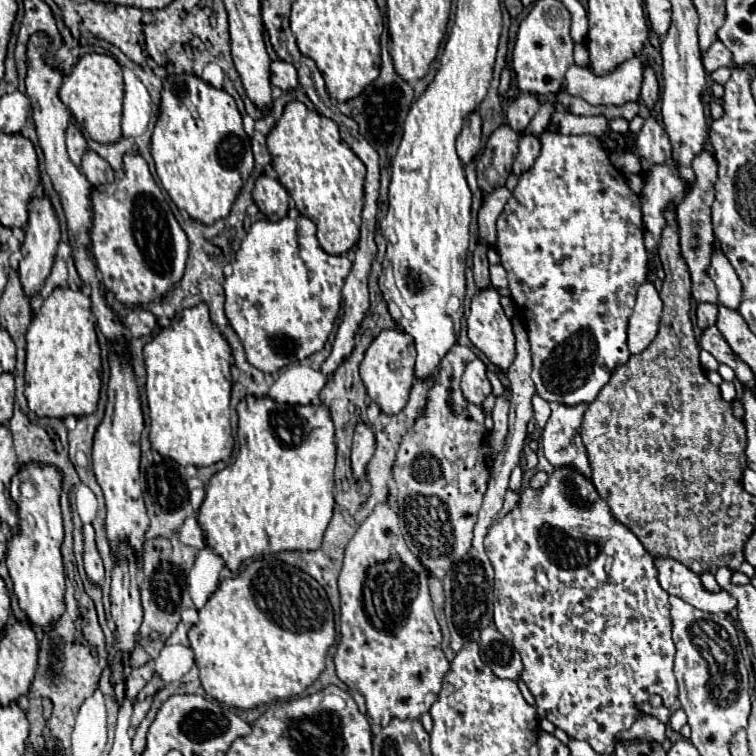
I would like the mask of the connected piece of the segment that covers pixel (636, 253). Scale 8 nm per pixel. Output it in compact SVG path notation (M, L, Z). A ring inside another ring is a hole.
M544 131L540 143L542 151L536 163L520 175L512 199L498 217L496 249L508 275L512 301L530 337L536 393L554 403L592 403L612 371L630 357L626 343L628 317L636 291L648 275L640 199L610 163L610 153L600 137Z

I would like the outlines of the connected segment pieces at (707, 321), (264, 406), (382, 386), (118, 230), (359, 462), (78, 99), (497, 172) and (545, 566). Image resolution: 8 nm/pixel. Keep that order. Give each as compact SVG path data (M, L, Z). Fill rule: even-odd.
M700 303L696 309L696 323L700 329L714 325L718 319L718 305L716 303Z
M246 397L238 411L238 443L240 453L232 465L218 471L208 487L206 499L198 511L198 525L206 537L206 545L222 557L224 565L236 573L240 563L258 555L280 551L316 551L334 509L334 427L328 409L322 403L308 407L292 407L276 403L268 397Z
M400 329L382 331L368 347L364 361L360 365L360 377L364 381L368 397L380 407L382 413L396 415L406 407L410 387L414 383L414 375L412 375L414 359L416 359L416 349L412 337Z
M138 153L124 157L124 177L120 181L100 185L92 191L92 211L94 211L94 221L92 221L90 237L92 237L92 253L96 259L96 267L102 275L104 287L110 293L114 293L114 297L120 303L124 303L128 309L134 309L154 299L160 299L178 287L188 259L188 239L182 227L178 225L176 217L172 215L160 187L150 175L148 163Z
M358 423L354 429L354 447L352 447L352 473L354 475L364 475L364 467L374 455L374 449L376 449L376 439L374 439L372 427L366 423Z
M90 53L84 55L72 69L68 77L64 77L60 87L60 101L70 109L74 119L88 131L88 135L102 143L110 145L122 137L120 119L122 119L122 67L110 55Z
M500 125L488 139L484 153L478 159L478 185L490 193L496 185L504 185L512 173L512 161L518 153L518 133L508 125Z
M556 467L554 473L548 475L548 481L540 489L526 487L520 495L518 505L508 511L500 521L494 521L484 537L484 549L490 557L494 569L494 623L496 629L512 639L514 649L522 655L524 671L522 679L530 689L536 701L536 713L542 719L548 719L558 729L564 729L570 739L584 739L596 753L614 753L614 735L622 729L632 727L632 723L644 713L636 709L638 703L648 703L652 695L660 695L668 709L676 707L676 679L674 679L674 647L672 647L672 623L670 623L670 603L668 593L658 583L658 571L654 565L654 557L644 549L644 545L618 523L608 511L608 503L598 495L594 483L578 473L572 467Z

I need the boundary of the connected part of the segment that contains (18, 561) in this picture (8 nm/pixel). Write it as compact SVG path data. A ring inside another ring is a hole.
M30 463L20 469L12 481L12 499L18 503L20 523L18 535L8 541L8 571L14 583L20 609L26 613L32 627L54 627L64 615L64 567L60 543L64 539L60 513L60 483L62 475L56 467L40 467Z

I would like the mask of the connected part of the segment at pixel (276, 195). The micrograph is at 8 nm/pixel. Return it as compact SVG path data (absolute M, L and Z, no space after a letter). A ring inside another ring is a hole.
M266 175L258 177L252 189L252 197L268 219L282 219L288 213L288 191L276 179Z

